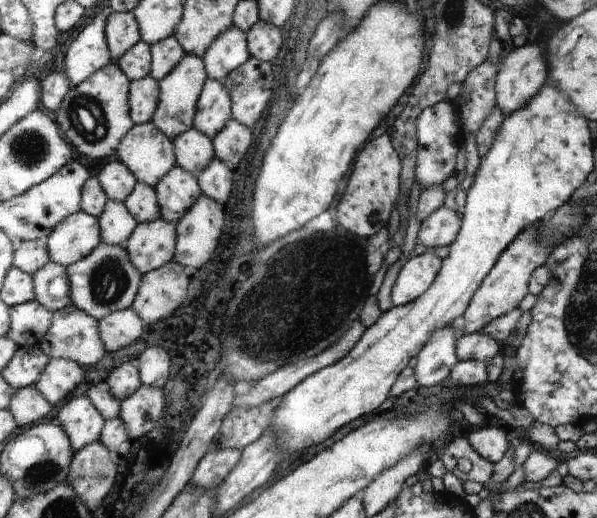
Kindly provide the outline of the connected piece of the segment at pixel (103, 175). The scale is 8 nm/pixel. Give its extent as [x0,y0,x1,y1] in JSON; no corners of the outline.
[97,160,137,203]

